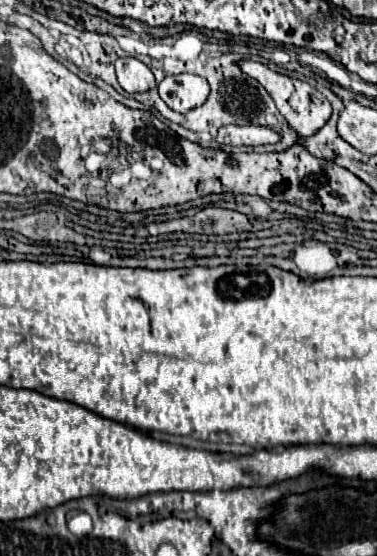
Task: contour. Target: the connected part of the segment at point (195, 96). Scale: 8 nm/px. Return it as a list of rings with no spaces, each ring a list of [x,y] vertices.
[[[174,74],[166,76],[158,84],[160,98],[176,112],[188,112],[192,108],[198,108],[206,102],[210,94],[210,86],[206,78],[196,74]]]

